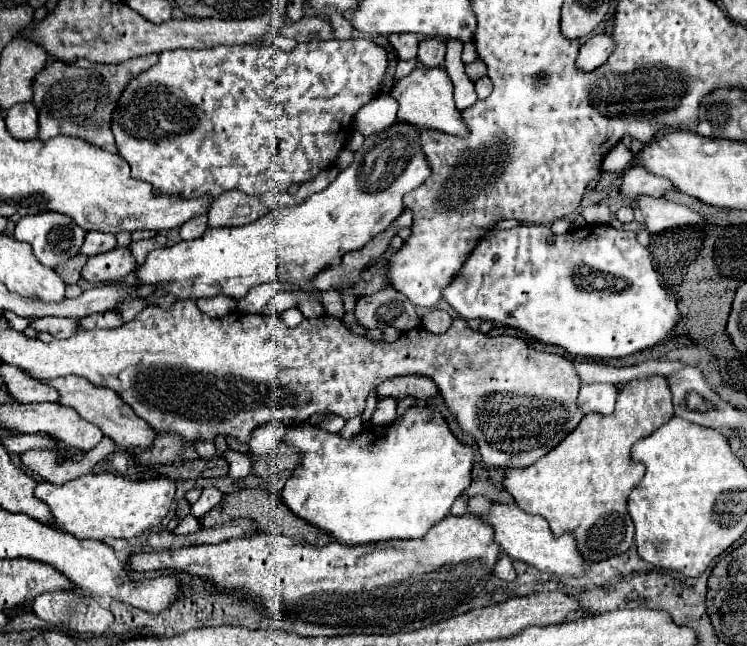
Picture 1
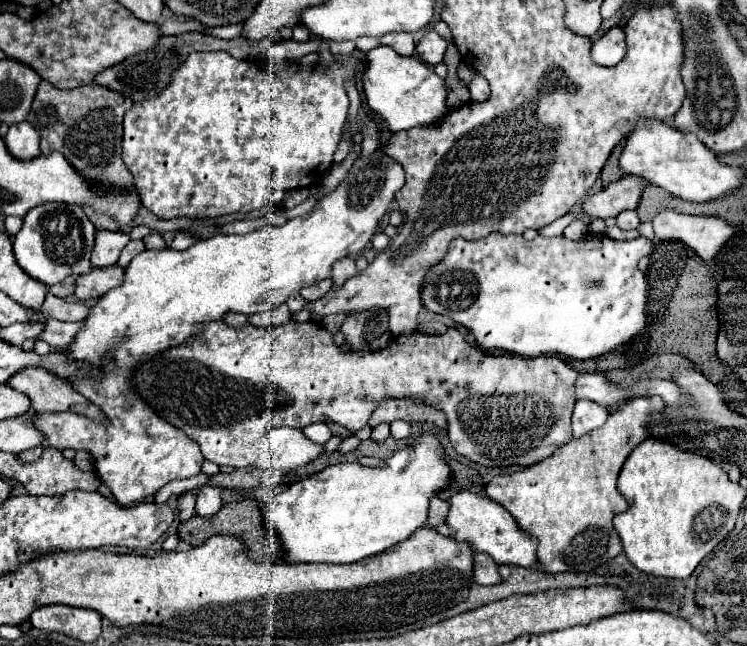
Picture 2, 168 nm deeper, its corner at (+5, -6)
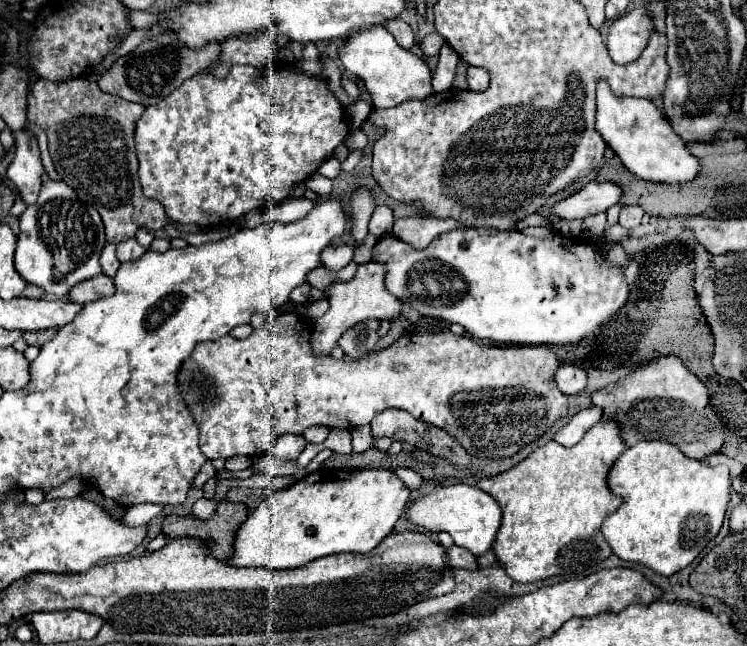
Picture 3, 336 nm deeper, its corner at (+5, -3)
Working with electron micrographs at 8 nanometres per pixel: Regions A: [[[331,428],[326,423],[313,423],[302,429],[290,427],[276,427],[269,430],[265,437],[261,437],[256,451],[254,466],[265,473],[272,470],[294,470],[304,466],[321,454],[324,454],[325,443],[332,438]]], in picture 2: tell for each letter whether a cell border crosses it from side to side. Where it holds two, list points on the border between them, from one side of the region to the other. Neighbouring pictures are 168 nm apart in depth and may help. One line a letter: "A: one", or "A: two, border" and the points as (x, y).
A: two, border (302, 429), (302, 432), (309, 439), (324, 445)

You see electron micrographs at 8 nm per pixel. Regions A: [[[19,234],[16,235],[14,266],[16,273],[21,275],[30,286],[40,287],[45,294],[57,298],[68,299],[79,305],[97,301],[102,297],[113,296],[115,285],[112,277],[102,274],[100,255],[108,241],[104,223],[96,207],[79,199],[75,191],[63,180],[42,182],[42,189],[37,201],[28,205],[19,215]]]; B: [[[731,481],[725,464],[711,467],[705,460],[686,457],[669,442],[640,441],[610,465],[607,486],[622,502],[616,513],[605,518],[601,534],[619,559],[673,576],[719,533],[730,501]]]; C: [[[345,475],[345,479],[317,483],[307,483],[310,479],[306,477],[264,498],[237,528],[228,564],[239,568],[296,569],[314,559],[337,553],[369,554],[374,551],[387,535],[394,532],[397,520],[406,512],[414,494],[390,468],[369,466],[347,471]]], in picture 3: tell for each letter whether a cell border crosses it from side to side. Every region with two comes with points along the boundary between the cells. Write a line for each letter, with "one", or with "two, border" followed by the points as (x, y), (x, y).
A: two, border (101, 274), (99, 273), (94, 277), (78, 282), (67, 293), (67, 298)
B: one
C: one

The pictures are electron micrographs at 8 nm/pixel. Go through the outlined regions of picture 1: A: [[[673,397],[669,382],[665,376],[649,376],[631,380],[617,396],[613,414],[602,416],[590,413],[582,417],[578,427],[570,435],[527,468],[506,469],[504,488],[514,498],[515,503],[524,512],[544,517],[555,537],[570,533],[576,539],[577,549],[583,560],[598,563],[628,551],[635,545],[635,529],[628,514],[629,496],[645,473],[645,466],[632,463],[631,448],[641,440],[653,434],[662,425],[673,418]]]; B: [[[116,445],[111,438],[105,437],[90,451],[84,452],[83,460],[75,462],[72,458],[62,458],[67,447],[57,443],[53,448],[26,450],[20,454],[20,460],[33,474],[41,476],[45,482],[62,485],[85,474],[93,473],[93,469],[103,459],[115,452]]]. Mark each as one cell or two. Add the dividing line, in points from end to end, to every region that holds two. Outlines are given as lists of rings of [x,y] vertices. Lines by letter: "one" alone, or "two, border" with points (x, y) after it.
A: one
B: one

